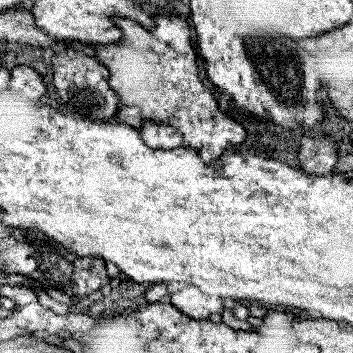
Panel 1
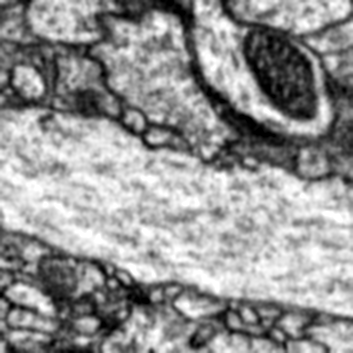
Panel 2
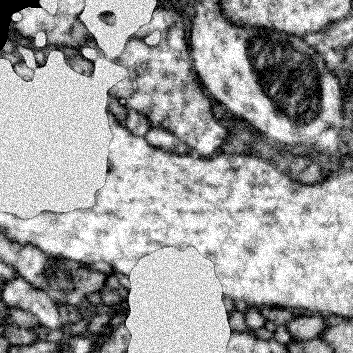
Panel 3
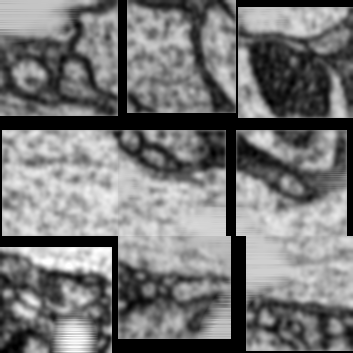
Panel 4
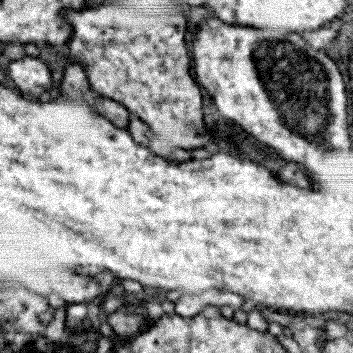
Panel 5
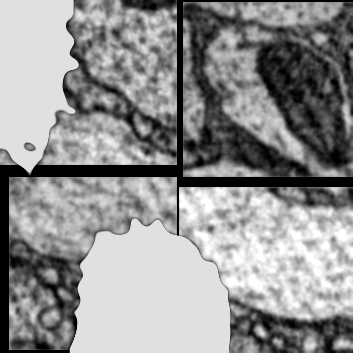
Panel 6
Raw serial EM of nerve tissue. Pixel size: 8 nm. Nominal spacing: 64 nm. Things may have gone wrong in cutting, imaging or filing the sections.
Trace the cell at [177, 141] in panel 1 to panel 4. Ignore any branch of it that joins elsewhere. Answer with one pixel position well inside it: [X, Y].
[150, 155]

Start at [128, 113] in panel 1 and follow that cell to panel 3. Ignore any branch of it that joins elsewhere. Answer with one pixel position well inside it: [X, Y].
[136, 123]

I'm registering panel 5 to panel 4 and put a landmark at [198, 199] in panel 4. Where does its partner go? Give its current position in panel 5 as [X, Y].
[207, 187]

